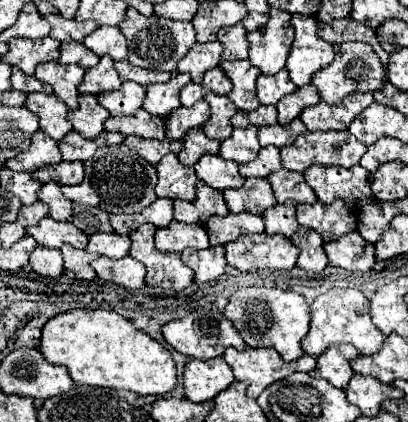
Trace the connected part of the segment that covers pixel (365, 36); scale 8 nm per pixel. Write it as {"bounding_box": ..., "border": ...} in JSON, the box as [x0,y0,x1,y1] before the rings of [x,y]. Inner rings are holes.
{"bounding_box":[318,18,390,72],"border":[[[342,18],[342,20],[330,20],[330,22],[318,22],[318,36],[330,44],[344,44],[350,40],[358,40],[358,42],[366,42],[374,48],[374,52],[378,54],[384,72],[388,72],[388,58],[390,54],[382,50],[382,46],[378,44],[378,38],[374,34],[374,30],[354,22],[352,18]]]}

